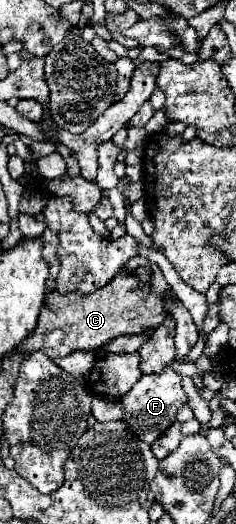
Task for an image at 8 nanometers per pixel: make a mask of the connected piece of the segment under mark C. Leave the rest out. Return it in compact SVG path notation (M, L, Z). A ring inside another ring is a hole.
M121 272L115 276L105 288L93 292L93 294L79 294L69 292L61 296L59 292L49 292L45 306L41 310L41 320L35 328L35 332L23 340L17 350L21 352L37 352L41 350L49 358L61 358L75 350L99 350L109 340L125 334L137 334L143 328L157 328L161 320L167 316L163 310L163 298L161 294L153 294L149 290L149 284L139 288L139 278L135 274ZM53 330L63 332L63 340L51 348L45 344L45 336Z

